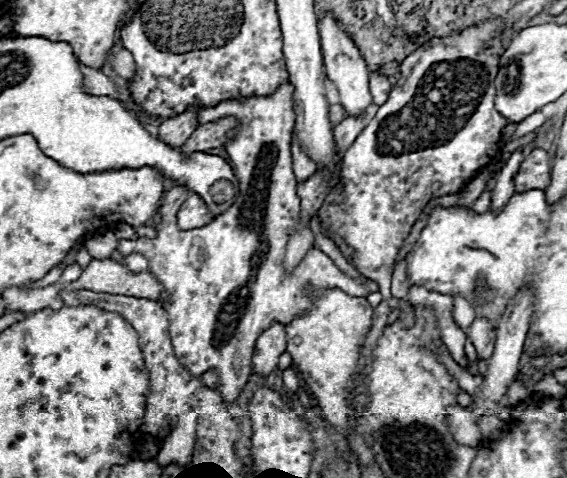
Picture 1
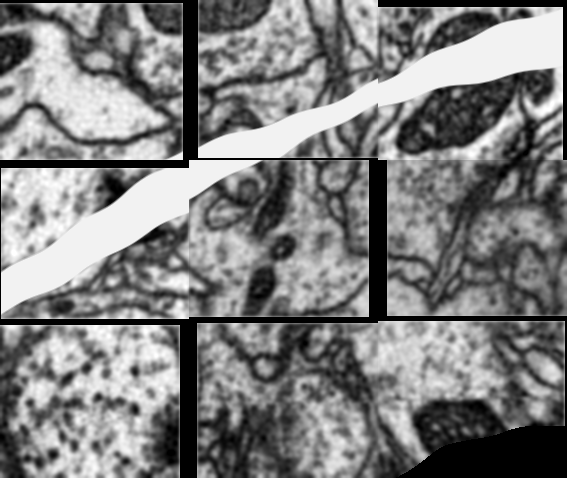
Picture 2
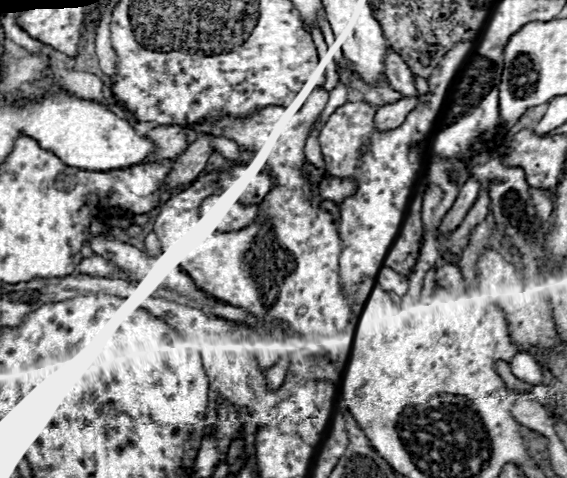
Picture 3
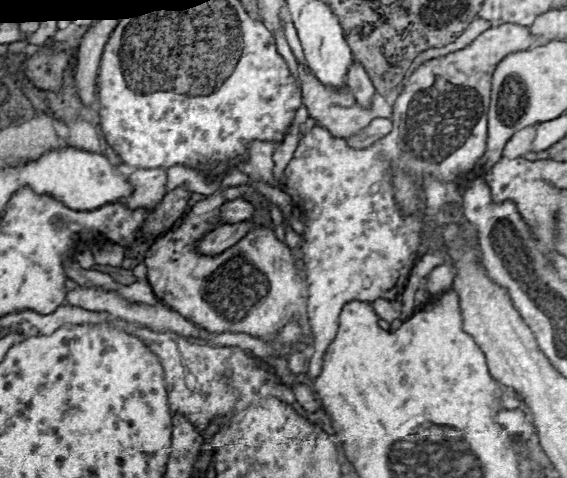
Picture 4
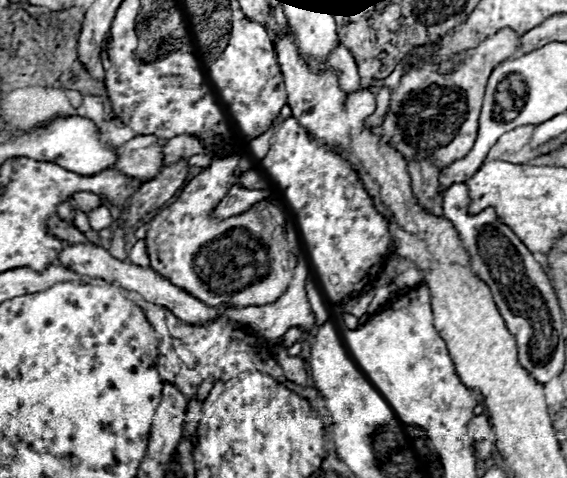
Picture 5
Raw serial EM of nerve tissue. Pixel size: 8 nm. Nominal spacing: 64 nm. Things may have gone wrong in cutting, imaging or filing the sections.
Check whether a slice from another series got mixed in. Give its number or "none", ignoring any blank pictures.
none

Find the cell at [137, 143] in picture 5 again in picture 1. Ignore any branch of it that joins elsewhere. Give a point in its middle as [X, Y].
[175, 132]

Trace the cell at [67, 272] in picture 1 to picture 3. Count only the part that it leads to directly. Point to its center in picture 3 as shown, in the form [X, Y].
[96, 266]

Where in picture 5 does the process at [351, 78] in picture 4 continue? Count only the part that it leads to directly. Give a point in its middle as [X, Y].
[341, 60]

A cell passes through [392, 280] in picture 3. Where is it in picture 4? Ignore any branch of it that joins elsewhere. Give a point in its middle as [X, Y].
[390, 311]

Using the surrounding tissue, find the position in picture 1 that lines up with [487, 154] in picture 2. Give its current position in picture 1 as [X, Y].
[458, 159]

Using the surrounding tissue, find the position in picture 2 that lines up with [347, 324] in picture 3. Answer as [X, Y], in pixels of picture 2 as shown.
[343, 306]

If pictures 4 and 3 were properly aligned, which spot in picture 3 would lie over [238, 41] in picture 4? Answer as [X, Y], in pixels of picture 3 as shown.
[256, 7]

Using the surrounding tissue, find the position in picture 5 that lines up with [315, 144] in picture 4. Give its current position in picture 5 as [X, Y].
[296, 138]

